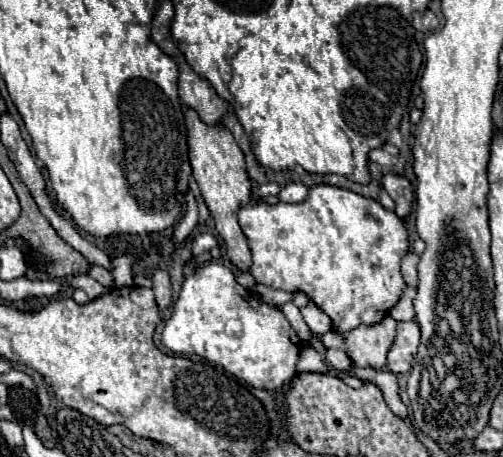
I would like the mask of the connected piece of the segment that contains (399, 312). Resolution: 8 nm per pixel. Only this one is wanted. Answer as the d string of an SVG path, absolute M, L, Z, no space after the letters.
M405 288L401 300L393 306L393 310L389 312L389 316L393 316L393 320L413 320L415 318L415 310L413 310L413 296L415 296L415 288Z

